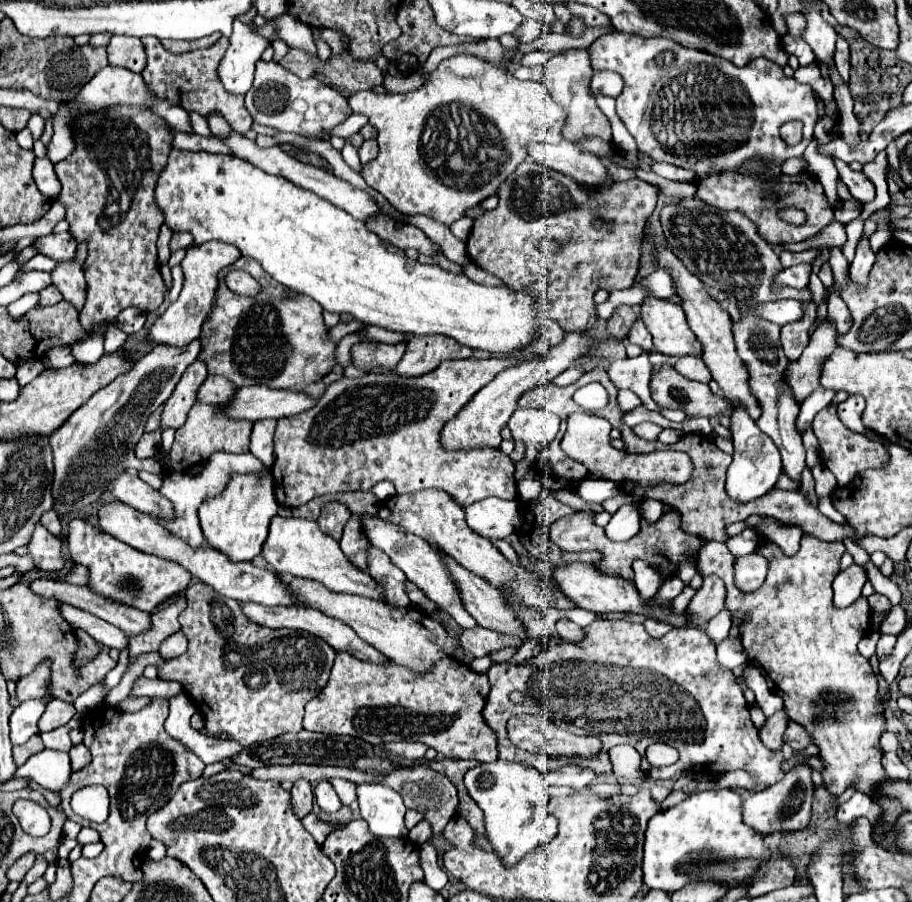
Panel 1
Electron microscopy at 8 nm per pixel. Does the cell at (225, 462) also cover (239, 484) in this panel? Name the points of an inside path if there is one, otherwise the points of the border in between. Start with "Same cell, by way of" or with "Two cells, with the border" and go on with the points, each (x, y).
Two cells, with the border (199, 521), (198, 509), (201, 507), (201, 504), (223, 492), (233, 474), (265, 474), (265, 472), (270, 470)

